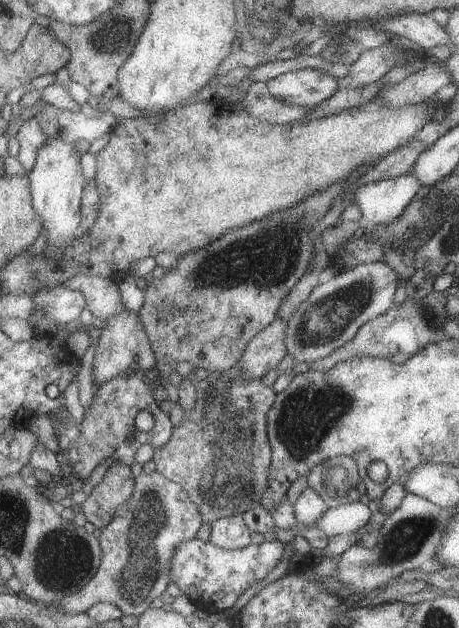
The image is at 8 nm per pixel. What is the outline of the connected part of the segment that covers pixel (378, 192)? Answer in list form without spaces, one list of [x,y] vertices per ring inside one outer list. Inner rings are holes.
[[[409,174],[365,183],[355,191],[355,204],[369,226],[393,223],[413,201],[420,186],[419,179]]]

